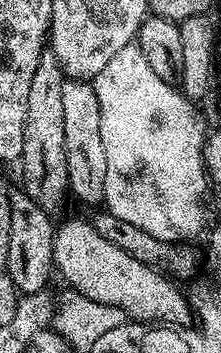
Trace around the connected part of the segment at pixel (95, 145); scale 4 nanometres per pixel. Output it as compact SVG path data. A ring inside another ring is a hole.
M68 79L62 91L62 113L65 114L65 154L68 164L68 186L72 197L83 204L103 204L105 198L105 142L101 142L101 106L90 83Z

